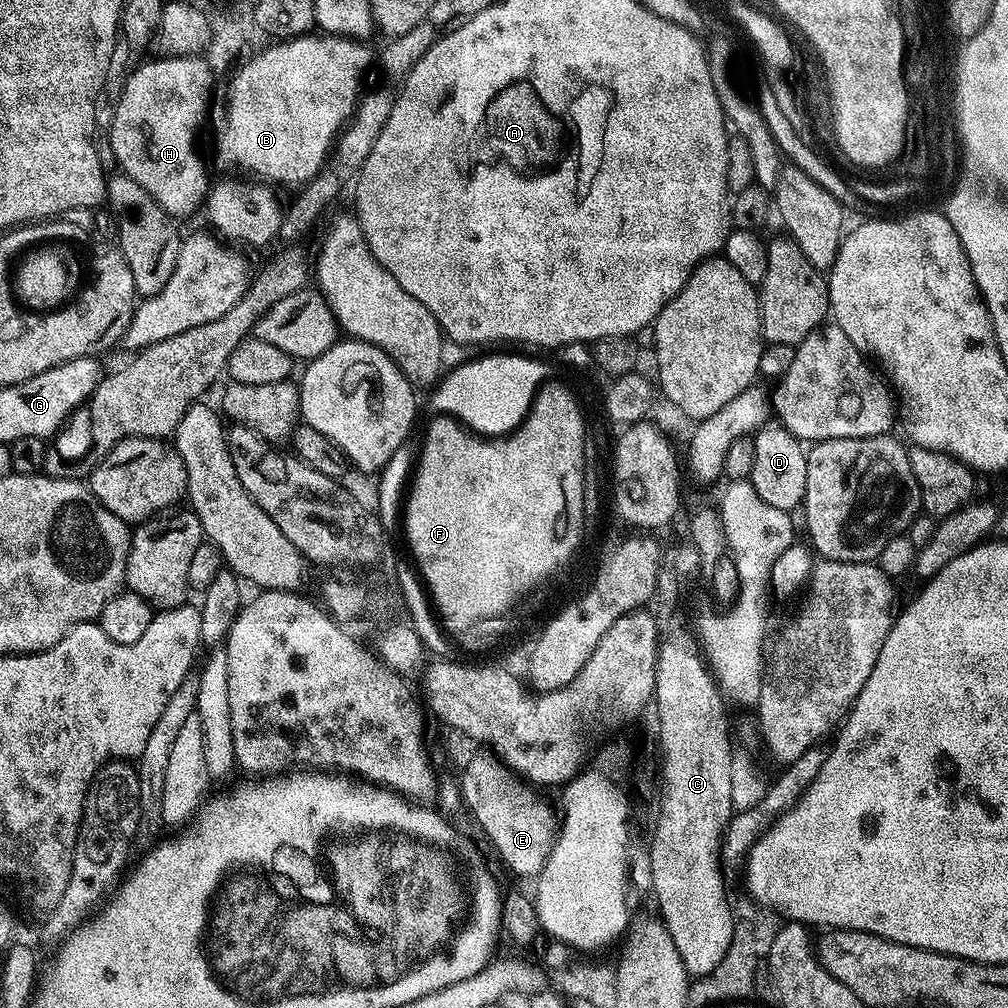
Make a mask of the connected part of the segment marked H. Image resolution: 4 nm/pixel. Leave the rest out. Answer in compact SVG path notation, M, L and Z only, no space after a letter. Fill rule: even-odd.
M203 55L199 56L160 56L156 60L148 60L145 64L140 64L124 80L124 89L120 92L120 97L116 100L116 109L112 112L112 129L108 132L108 144L112 147L112 156L120 163L119 171L125 176L129 176L138 186L142 186L162 206L162 210L173 218L188 216L196 207L203 205L207 192L210 188L208 178L204 174L204 164L196 157L196 131L200 128L200 123L204 120L204 114L208 110L208 91L212 88L214 73Z

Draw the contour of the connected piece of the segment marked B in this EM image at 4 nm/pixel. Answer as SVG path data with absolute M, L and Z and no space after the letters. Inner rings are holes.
M331 34L293 36L291 40L269 44L272 45L254 53L227 77L228 113L224 116L224 149L220 156L240 168L249 168L269 185L304 186L325 171L324 163L330 160L338 137L356 115L365 87L364 75L374 64L374 52L364 45L367 43L363 39Z

